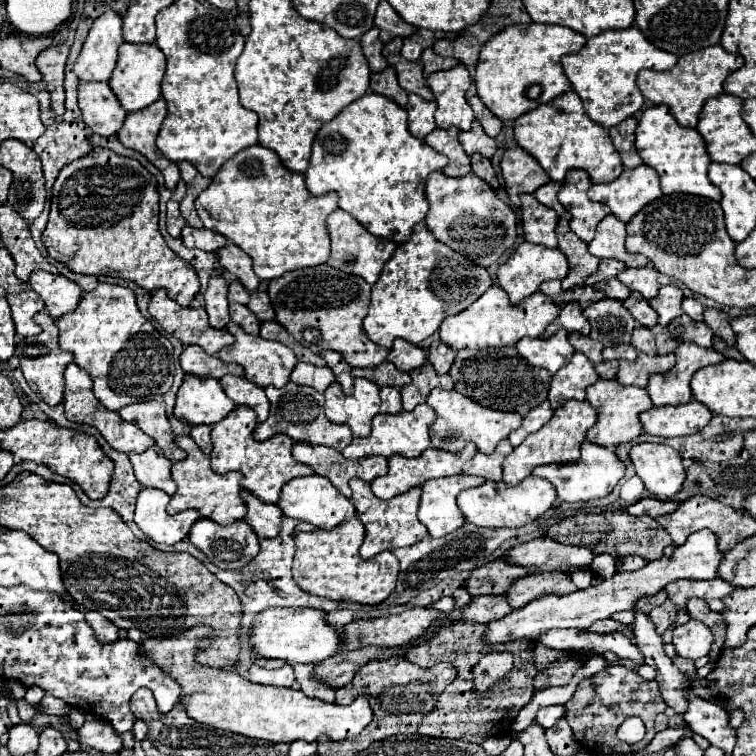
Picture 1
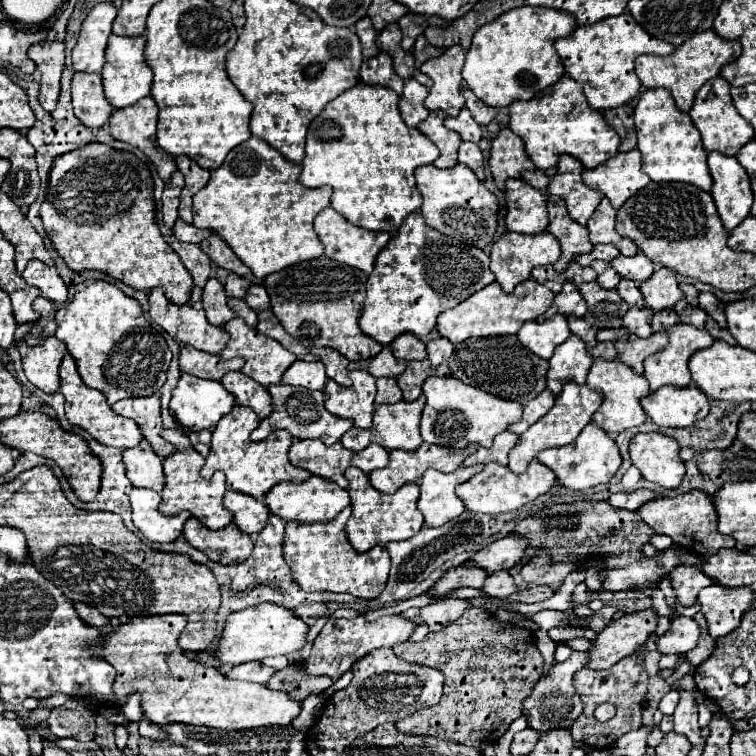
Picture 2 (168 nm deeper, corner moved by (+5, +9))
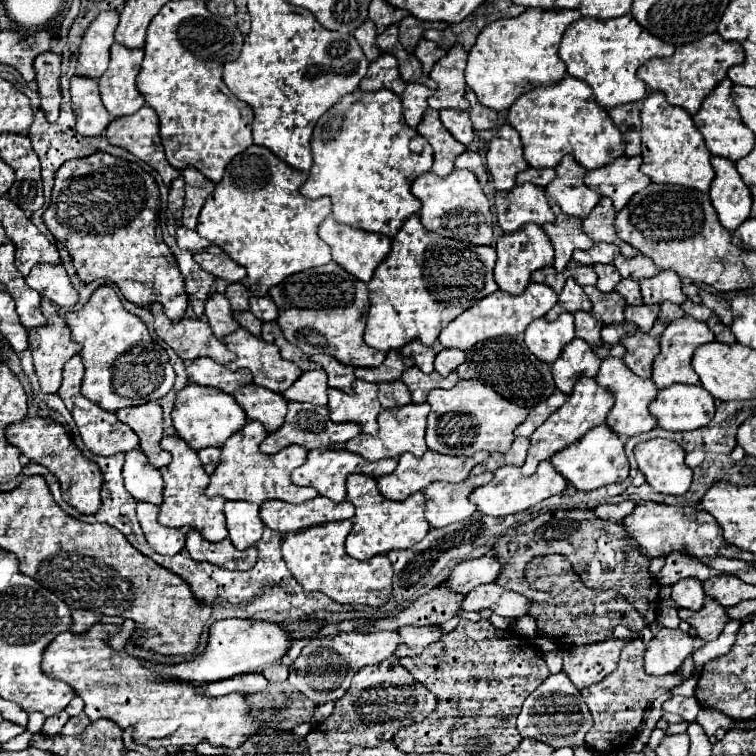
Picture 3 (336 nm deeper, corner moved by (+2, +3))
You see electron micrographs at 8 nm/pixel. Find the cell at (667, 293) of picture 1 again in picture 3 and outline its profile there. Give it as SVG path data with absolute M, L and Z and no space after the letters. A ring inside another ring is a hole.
M661 270L653 278L643 278L639 280L641 284L641 294L643 302L673 302L673 304L683 304L687 296L681 292L681 278L673 270Z

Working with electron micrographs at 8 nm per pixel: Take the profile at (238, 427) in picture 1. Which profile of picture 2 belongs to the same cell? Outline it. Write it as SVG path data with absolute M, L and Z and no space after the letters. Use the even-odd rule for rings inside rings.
M236 404L234 410L226 416L222 416L218 426L212 430L210 454L208 454L206 464L200 470L200 474L204 478L210 478L216 470L222 470L226 474L226 484L230 490L236 490L236 492L242 492L242 494L248 494L254 498L262 498L274 484L278 484L282 480L294 480L294 482L306 480L310 476L310 472L304 468L296 468L294 464L290 464L290 460L286 456L286 452L292 444L292 436L286 430L278 430L260 442L252 442L250 432L256 426L258 426L256 412L252 408Z

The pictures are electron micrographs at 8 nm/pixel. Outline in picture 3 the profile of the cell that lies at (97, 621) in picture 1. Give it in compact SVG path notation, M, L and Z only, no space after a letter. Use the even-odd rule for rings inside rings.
M73 610L73 612L71 612L71 618L73 618L71 632L75 632L75 634L85 634L93 624L99 622L101 614L91 612L91 610Z

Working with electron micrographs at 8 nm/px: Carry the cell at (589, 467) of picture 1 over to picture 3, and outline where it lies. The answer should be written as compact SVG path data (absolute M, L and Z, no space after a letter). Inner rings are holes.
M601 424L589 434L585 434L581 440L577 440L573 446L567 446L565 450L557 452L551 458L551 464L557 472L561 472L569 484L573 484L577 490L597 490L601 486L621 482L629 474L629 460L625 456L625 444L619 440L619 436L607 426Z

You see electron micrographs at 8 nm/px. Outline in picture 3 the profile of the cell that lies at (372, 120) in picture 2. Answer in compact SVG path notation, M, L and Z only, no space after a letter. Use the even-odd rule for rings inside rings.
M355 90L349 96L341 98L315 124L311 152L313 152L313 168L299 192L305 198L323 198L323 196L331 198L333 218L337 222L393 238L401 230L405 218L409 214L419 212L421 202L413 198L411 182L417 176L431 170L433 150L431 144L421 134L415 132L415 128L405 126L401 98L391 90L379 90L379 92Z

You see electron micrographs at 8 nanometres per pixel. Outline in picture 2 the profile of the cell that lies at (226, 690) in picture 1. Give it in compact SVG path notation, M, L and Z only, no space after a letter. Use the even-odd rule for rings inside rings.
M164 614L164 616L148 616L148 618L132 618L128 624L122 624L118 630L108 634L102 642L102 658L106 658L116 668L114 692L118 700L126 700L130 692L142 694L142 710L144 716L154 724L170 724L184 722L194 726L208 726L218 730L250 730L258 726L292 726L292 720L302 712L302 702L292 700L288 692L270 690L266 686L242 680L226 678L218 668L196 662L192 656L182 652L178 646L178 636L186 626L188 616L182 614Z

